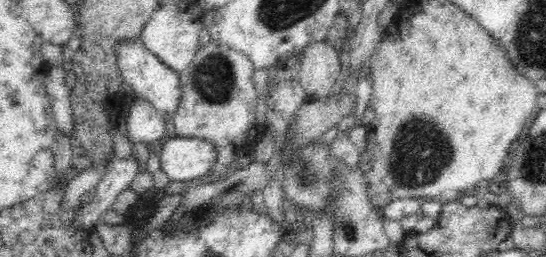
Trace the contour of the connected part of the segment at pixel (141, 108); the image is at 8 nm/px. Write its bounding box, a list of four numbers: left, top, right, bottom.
[125,96,165,144]

